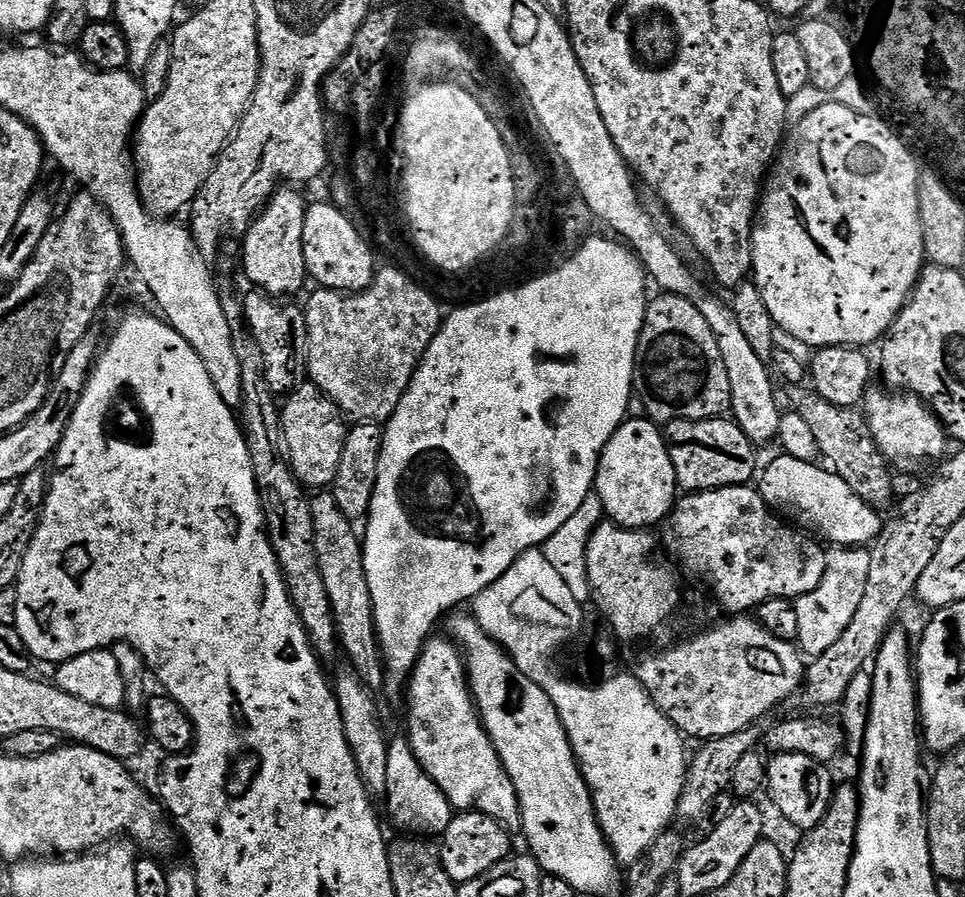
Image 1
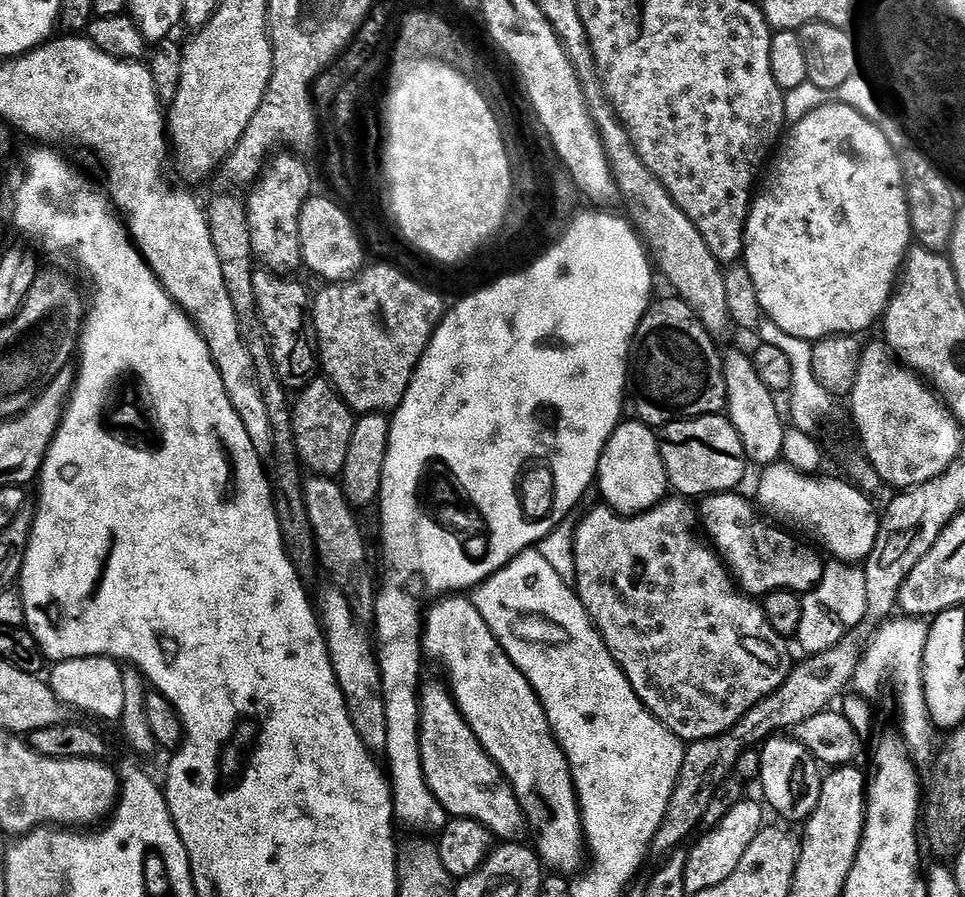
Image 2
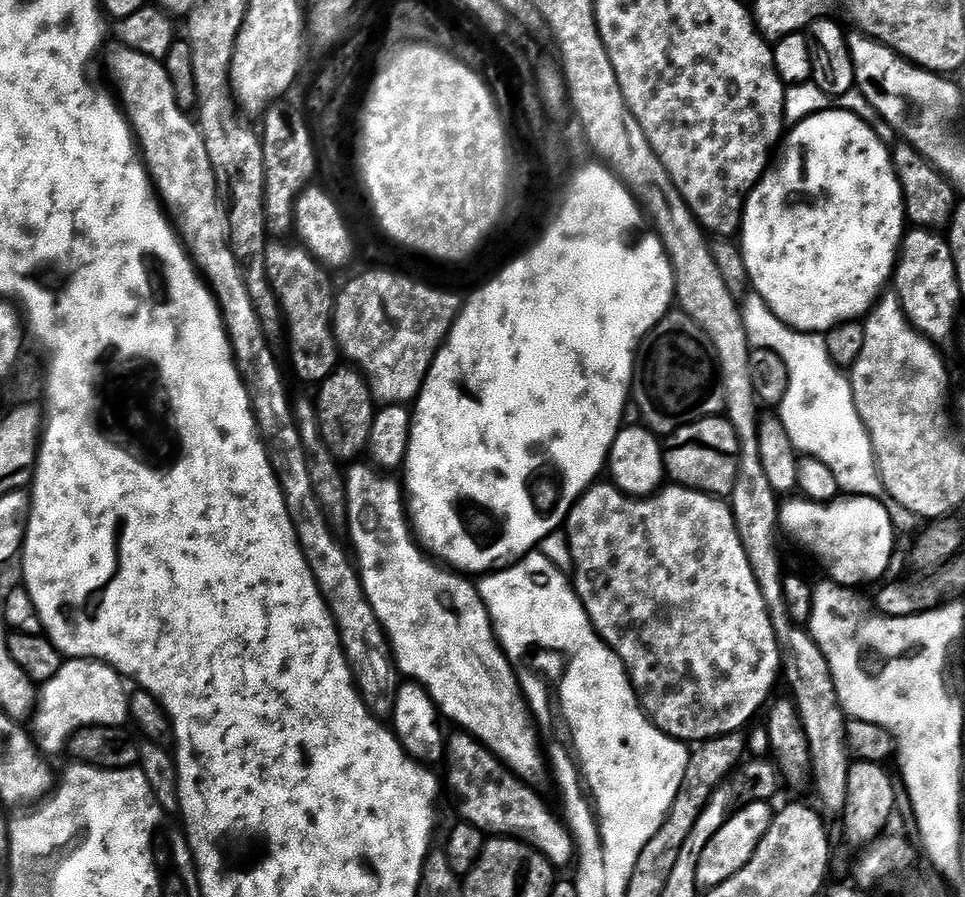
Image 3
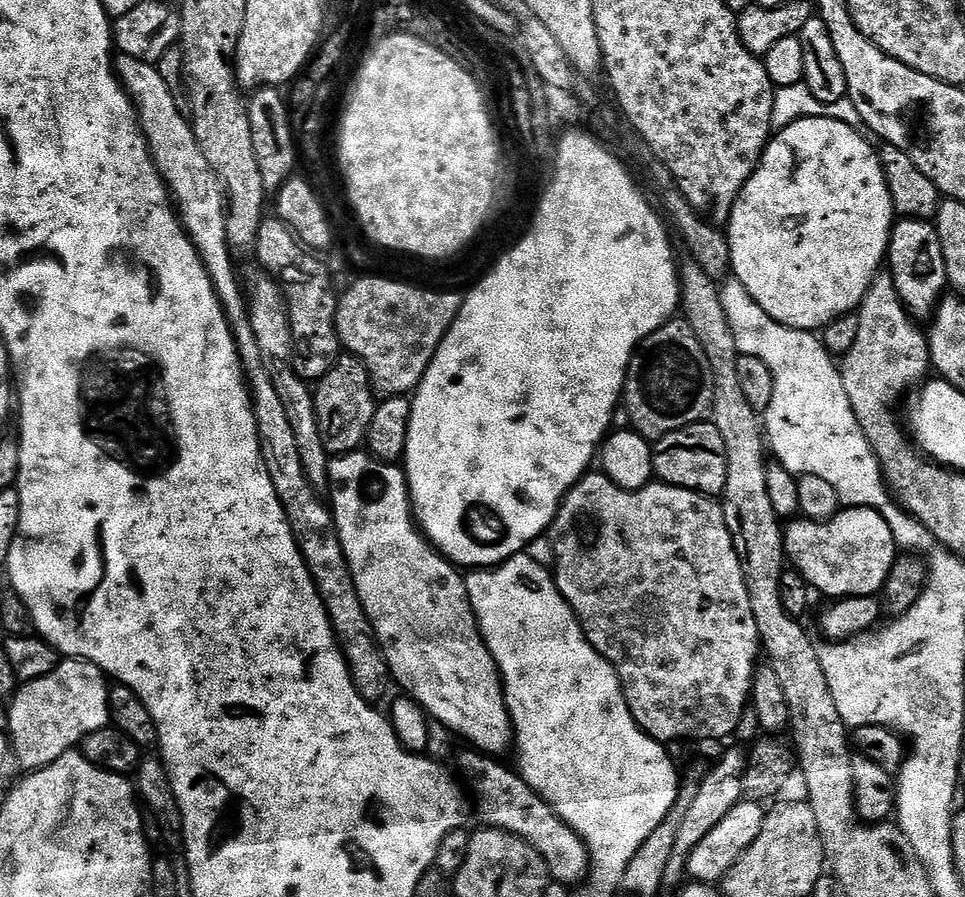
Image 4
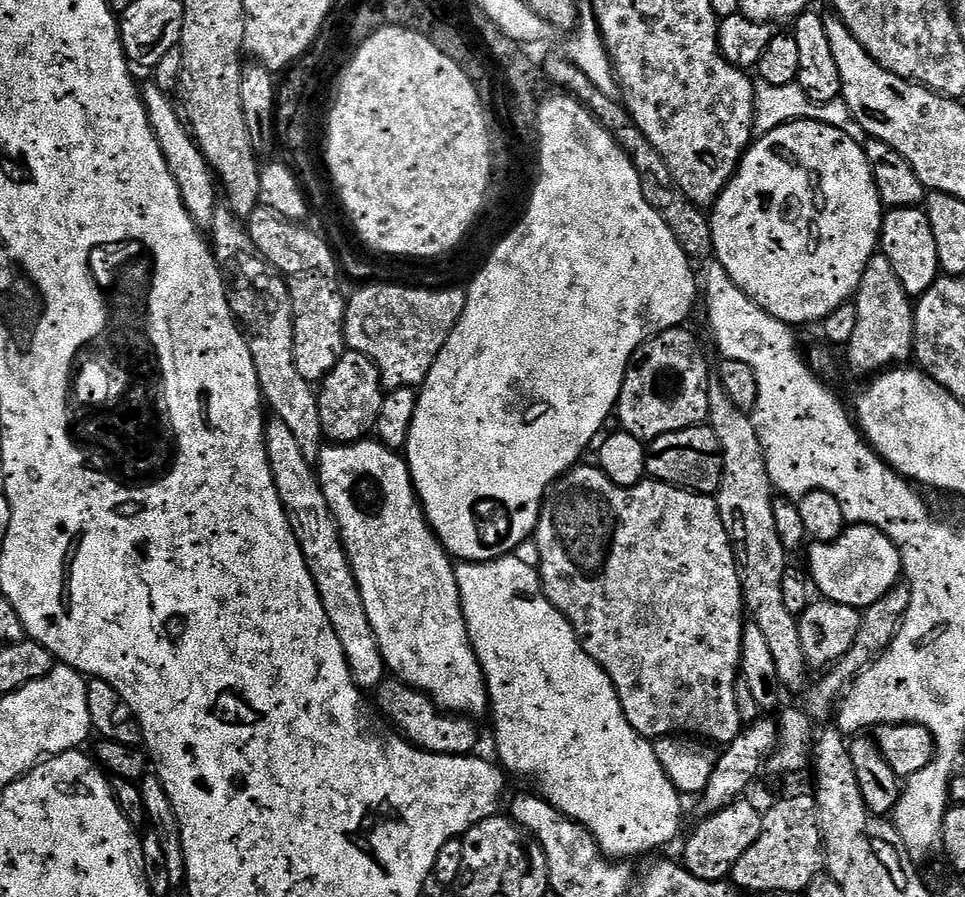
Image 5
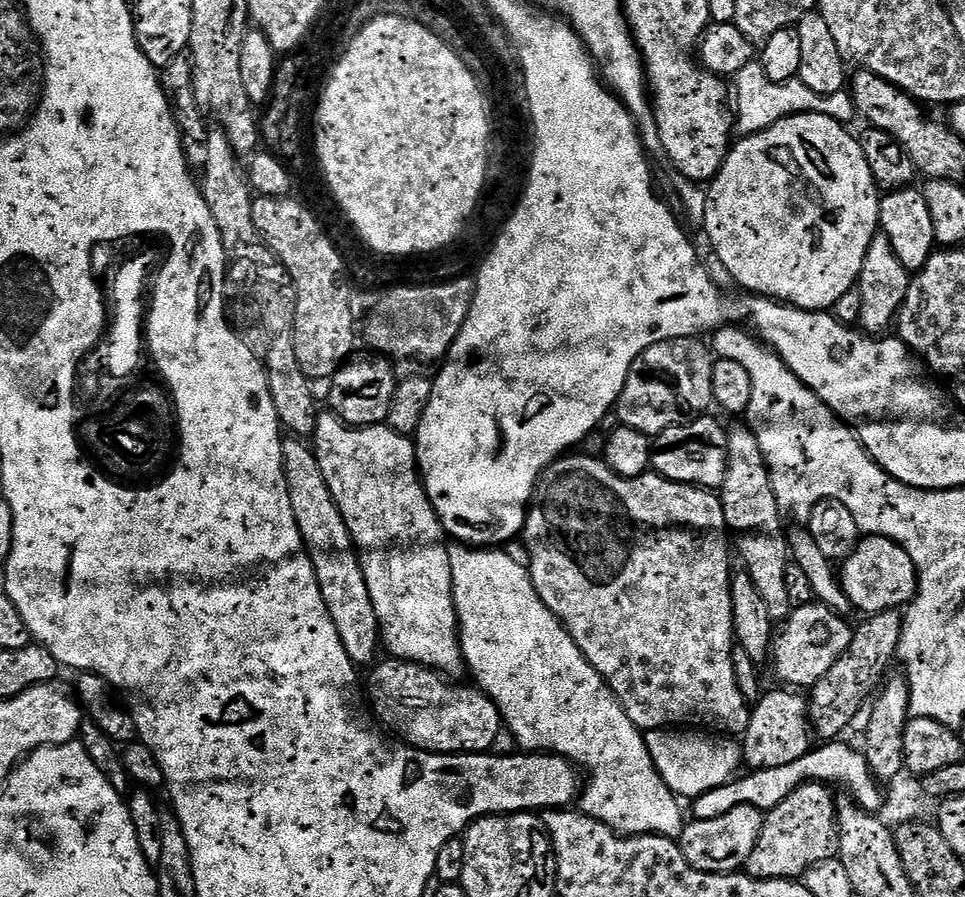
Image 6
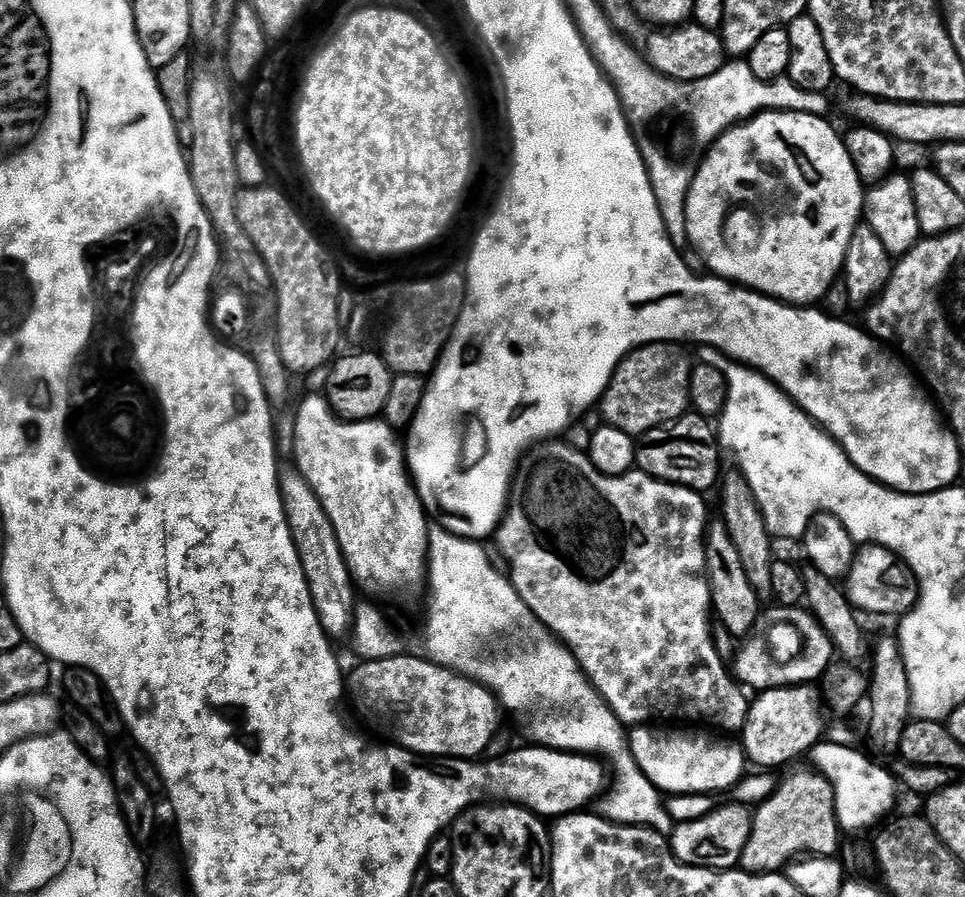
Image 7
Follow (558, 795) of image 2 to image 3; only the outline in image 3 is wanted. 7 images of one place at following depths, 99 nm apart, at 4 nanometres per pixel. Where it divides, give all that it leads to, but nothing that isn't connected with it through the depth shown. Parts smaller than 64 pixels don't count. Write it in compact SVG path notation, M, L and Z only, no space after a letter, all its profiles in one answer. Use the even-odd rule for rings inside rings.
M353 463L349 467L353 468L346 472L346 529L356 547L354 564L358 569L360 585L364 588L364 597L370 602L376 621L386 633L387 643L392 643L392 652L396 655L401 674L425 688L445 721L453 720L460 727L457 729L475 736L521 780L536 782L532 780L542 779L544 772L546 776L546 756L542 751L538 725L524 691L520 689L516 670L496 639L496 631L492 629L492 619L482 602L479 587L475 583L471 584L467 575L457 574L425 555L406 519L401 485L397 481L396 485L388 477L391 475L381 474L375 467L360 463Z

